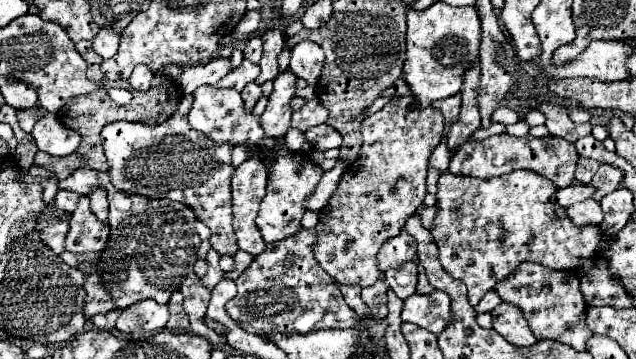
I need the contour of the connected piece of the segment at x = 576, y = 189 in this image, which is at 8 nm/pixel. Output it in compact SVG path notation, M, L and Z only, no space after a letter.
M569 185L565 189L557 189L551 197L551 203L557 203L561 207L569 207L573 203L579 203L579 201L585 201L585 199L591 199L593 195L593 187L591 185Z

